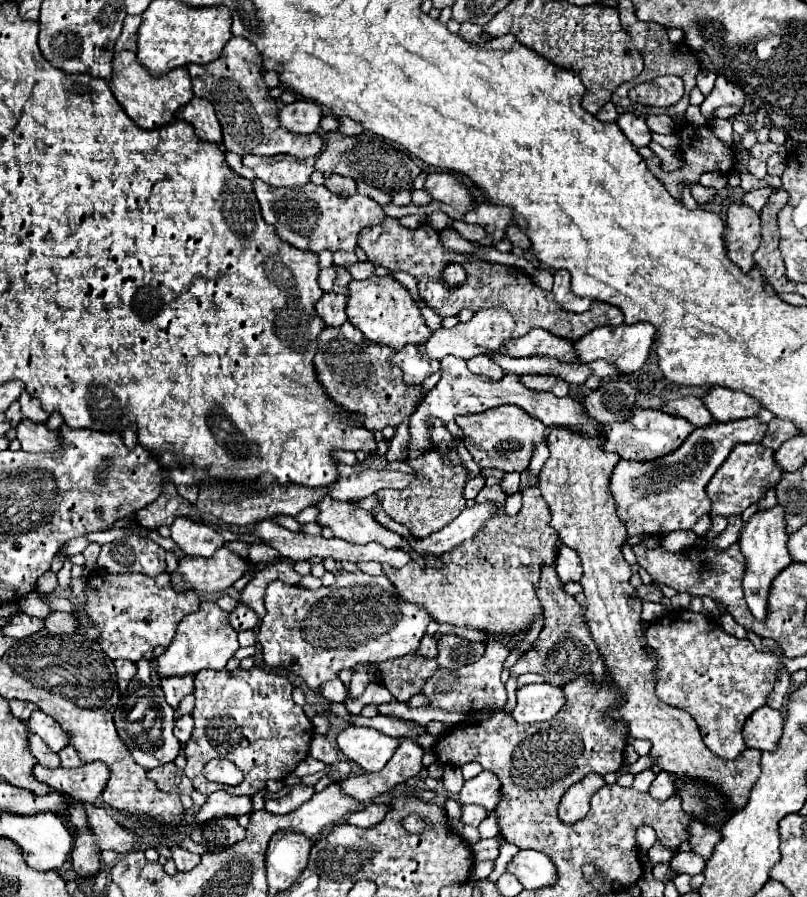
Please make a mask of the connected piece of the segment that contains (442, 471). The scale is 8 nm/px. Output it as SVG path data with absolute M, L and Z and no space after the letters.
M437 450L427 452L421 460L409 460L409 466L413 468L415 478L405 490L379 490L377 496L389 518L407 526L413 536L429 536L447 526L465 508L465 498L461 496L465 486L465 468L461 464L445 466L445 460Z

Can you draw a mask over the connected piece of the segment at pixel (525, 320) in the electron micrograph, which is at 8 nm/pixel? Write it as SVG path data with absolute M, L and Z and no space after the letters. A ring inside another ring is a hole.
M387 216L381 224L361 230L359 248L363 248L363 252L367 254L367 258L375 266L385 266L385 268L391 268L391 270L403 270L403 272L409 272L411 276L415 276L421 298L441 318L455 316L463 308L469 308L469 310L505 308L513 314L513 318L517 322L513 336L523 336L533 328L543 328L543 330L549 330L551 334L565 338L565 340L571 340L571 342L579 340L581 336L585 336L593 328L619 326L623 322L623 312L617 306L611 306L611 304L605 304L605 302L593 302L589 312L583 312L583 314L565 312L563 308L557 308L553 294L541 290L521 270L517 270L517 268L513 270L513 268L501 266L501 264L489 264L489 262L483 262L483 260L473 260L473 258L459 256L459 254L445 250L441 246L439 234L429 224L423 224L415 230L411 230L411 228L401 226L401 222L397 218ZM449 262L463 264L463 268L467 270L465 286L445 288L445 284L441 280L441 272Z

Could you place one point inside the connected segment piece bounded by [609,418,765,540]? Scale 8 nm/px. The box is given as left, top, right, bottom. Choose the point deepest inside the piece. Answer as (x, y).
(654, 498)

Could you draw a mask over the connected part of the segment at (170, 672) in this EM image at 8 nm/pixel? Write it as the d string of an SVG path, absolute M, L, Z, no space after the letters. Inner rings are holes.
M201 602L201 608L195 614L189 614L181 620L177 634L169 648L155 658L159 678L167 676L183 676L183 674L197 674L203 668L223 670L229 658L237 652L237 632L231 628L227 620L227 612L221 610L215 602Z

